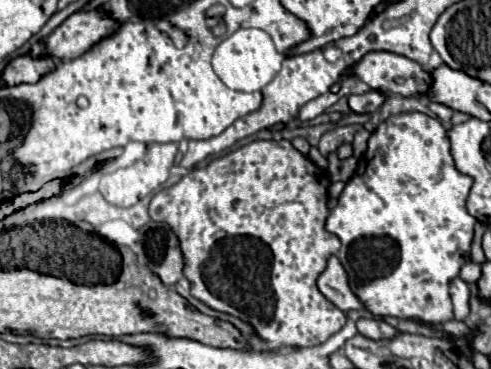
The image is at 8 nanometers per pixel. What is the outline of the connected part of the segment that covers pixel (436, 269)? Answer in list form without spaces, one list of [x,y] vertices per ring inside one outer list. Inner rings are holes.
[[[401,112],[377,124],[353,178],[345,184],[337,206],[327,218],[327,230],[341,240],[339,260],[349,274],[349,284],[371,314],[421,318],[431,324],[453,318],[449,284],[469,260],[475,226],[475,218],[465,208],[471,184],[473,180],[453,164],[447,128],[439,118],[421,112]]]

